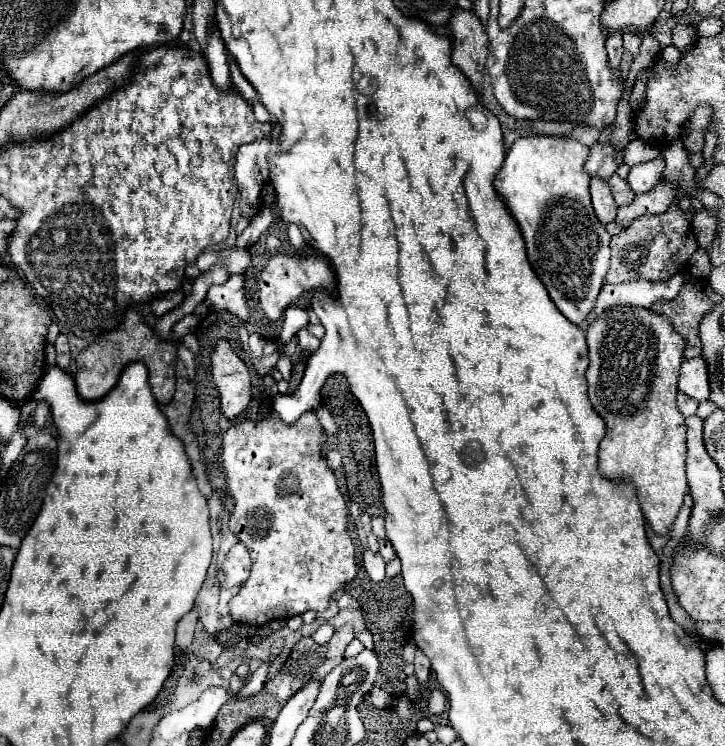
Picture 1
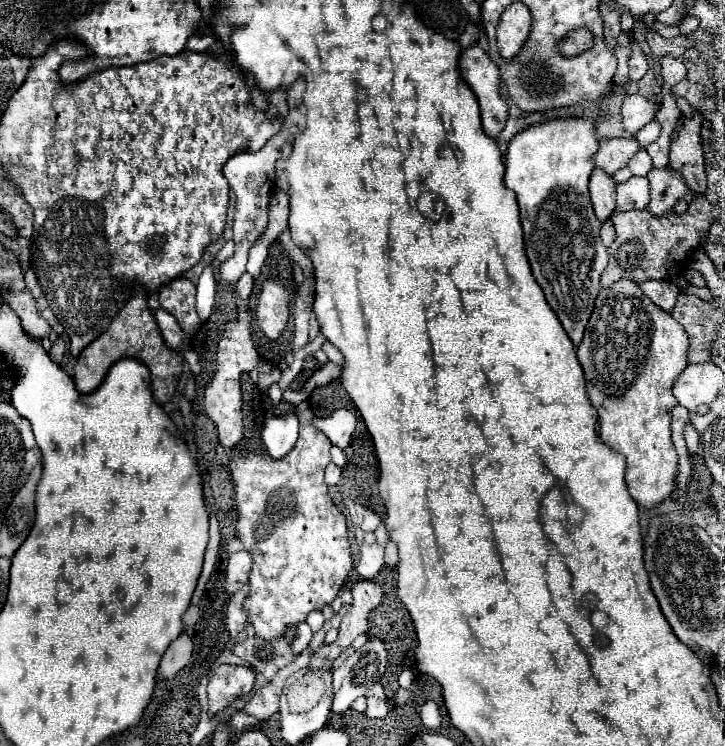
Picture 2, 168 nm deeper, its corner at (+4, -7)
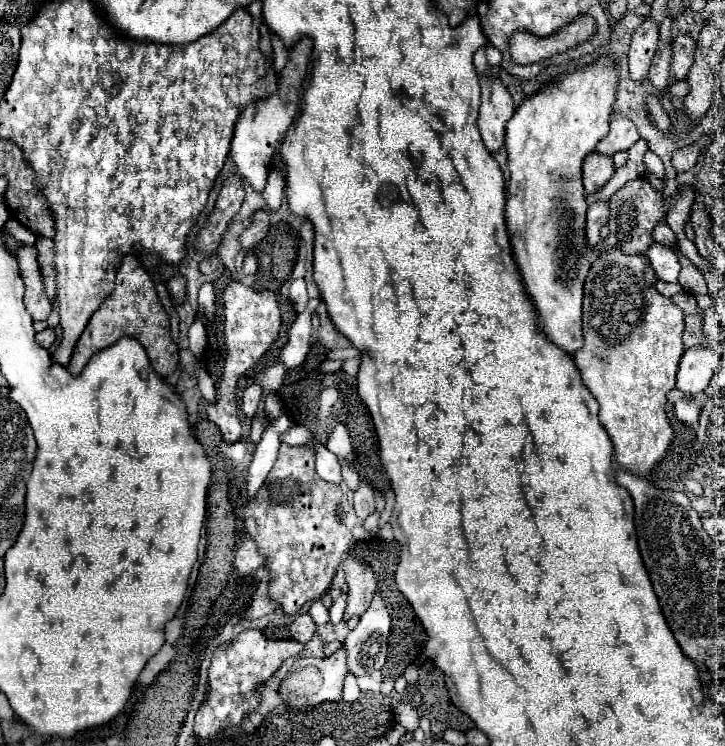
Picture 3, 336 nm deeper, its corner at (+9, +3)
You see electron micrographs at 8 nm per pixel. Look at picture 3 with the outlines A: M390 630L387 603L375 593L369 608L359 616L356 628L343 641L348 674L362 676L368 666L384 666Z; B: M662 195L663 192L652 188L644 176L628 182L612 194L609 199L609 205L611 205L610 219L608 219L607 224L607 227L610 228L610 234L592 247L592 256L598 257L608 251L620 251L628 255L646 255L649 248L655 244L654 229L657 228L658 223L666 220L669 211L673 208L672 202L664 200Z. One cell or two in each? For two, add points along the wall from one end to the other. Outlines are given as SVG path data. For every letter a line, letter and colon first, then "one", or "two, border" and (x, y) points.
A: one
B: one

